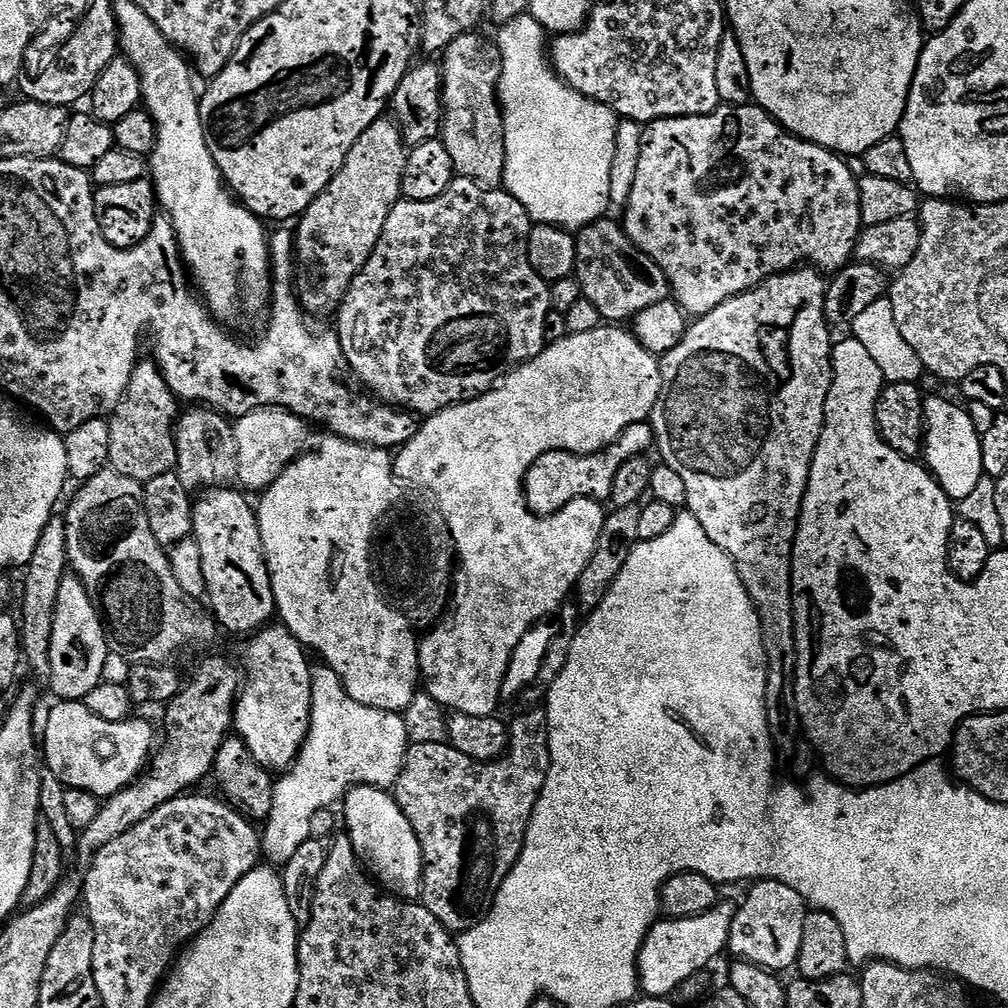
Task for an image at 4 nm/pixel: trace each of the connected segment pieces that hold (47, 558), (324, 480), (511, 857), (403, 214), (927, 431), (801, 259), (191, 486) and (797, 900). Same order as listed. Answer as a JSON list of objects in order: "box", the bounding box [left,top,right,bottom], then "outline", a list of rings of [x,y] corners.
[{"box":[18,514,69,686],"outline":[[[54,514],[38,538],[34,558],[26,566],[24,576],[24,597],[20,600],[18,623],[20,625],[21,655],[35,678],[44,686],[52,681],[50,674],[50,639],[53,634],[54,610],[58,606],[58,586],[62,586],[65,576],[69,575],[68,563],[68,521],[63,515]]]},{"box":[256,435,457,714],"outline":[[[325,435],[325,440],[317,446],[316,452],[309,450],[298,457],[284,473],[265,488],[258,500],[256,517],[260,523],[264,557],[268,560],[268,572],[272,576],[272,589],[276,599],[276,610],[283,627],[290,629],[305,649],[317,652],[325,665],[331,667],[344,683],[355,702],[378,710],[402,714],[416,697],[421,683],[420,646],[418,637],[431,629],[445,615],[454,591],[454,565],[457,563],[456,543],[452,540],[445,509],[431,495],[415,486],[409,486],[394,471],[394,456],[386,448],[368,448],[365,444],[355,444],[340,436]]]},{"box":[394,707,550,934],"outline":[[[543,707],[524,710],[510,724],[507,753],[499,760],[471,760],[457,748],[442,744],[413,744],[405,755],[394,795],[402,814],[410,818],[424,855],[422,903],[453,934],[467,934],[484,919],[496,892],[524,849],[526,830],[550,770],[548,714]]]},{"box":[338,178,552,418],"outline":[[[457,178],[445,192],[438,194],[438,198],[430,198],[426,202],[401,198],[390,210],[386,226],[382,226],[382,238],[378,238],[374,254],[370,254],[366,266],[362,266],[362,270],[348,287],[344,303],[338,309],[342,354],[346,354],[346,362],[350,362],[352,372],[364,383],[365,388],[379,400],[385,400],[395,408],[402,408],[417,417],[427,418],[444,408],[452,407],[453,404],[463,404],[464,401],[487,392],[515,368],[527,360],[533,360],[546,347],[543,336],[546,316],[552,310],[552,290],[549,281],[543,280],[538,270],[530,266],[528,239],[533,227],[534,221],[522,206],[522,202],[515,200],[507,190],[478,184],[475,180]]]},{"box":[922,396,985,502],"outline":[[[928,396],[924,401],[924,443],[922,460],[929,472],[936,477],[949,500],[959,502],[973,493],[980,479],[985,477],[982,466],[980,432],[974,430],[967,407],[943,400],[940,396]]]},{"box":[622,103,864,318],"outline":[[[755,103],[742,106],[721,106],[705,116],[679,116],[656,120],[647,125],[642,138],[642,158],[638,158],[637,177],[630,189],[628,203],[623,205],[622,223],[624,233],[640,247],[662,270],[668,279],[671,295],[677,304],[682,306],[685,314],[699,318],[710,314],[710,310],[718,310],[722,302],[735,296],[741,296],[752,288],[759,286],[764,280],[778,276],[782,272],[791,272],[793,268],[807,262],[811,267],[824,274],[835,274],[853,263],[856,254],[856,240],[859,238],[864,223],[862,222],[862,202],[860,201],[860,181],[857,173],[848,169],[849,161],[827,148],[811,144],[792,135],[763,108]]]},{"box":[176,406,238,494],"outline":[[[192,406],[189,412],[181,411],[176,421],[176,467],[182,486],[193,494],[210,488],[223,488],[237,483],[238,442],[233,421],[224,413],[207,406]]]},{"box":[727,880,809,974],"outline":[[[758,880],[749,888],[752,889],[748,897],[732,913],[727,951],[733,952],[736,960],[749,960],[769,972],[784,974],[798,958],[798,950],[802,946],[802,926],[809,909],[798,890],[790,890],[790,886],[777,880]]]}]

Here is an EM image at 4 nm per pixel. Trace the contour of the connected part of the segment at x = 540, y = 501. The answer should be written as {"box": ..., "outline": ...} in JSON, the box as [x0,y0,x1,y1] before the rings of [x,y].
{"box":[524,422,656,516],"outline":[[[645,422],[626,426],[622,434],[612,444],[607,444],[602,452],[591,452],[588,456],[579,456],[576,452],[547,452],[542,454],[530,466],[524,479],[524,497],[528,508],[536,516],[552,516],[561,512],[566,505],[575,500],[611,501],[614,490],[614,478],[630,458],[648,456],[653,451],[656,435],[651,423]]]}

